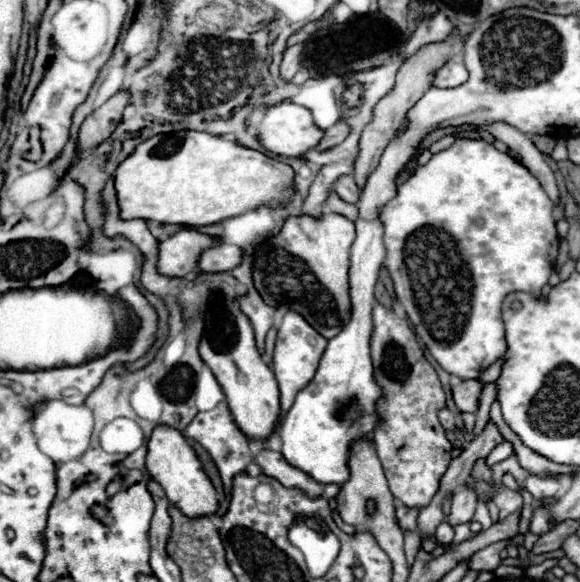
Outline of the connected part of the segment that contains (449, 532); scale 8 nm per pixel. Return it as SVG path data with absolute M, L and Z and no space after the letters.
M441 522L439 528L435 530L435 540L441 544L441 546L449 546L453 542L453 536L455 536L455 530L451 524L447 522Z

